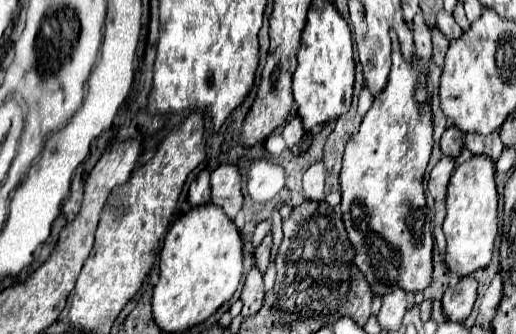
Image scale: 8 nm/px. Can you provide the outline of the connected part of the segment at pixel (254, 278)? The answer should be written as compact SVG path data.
M253 267L245 279L243 291L241 291L241 301L243 301L243 311L241 315L253 315L263 307L265 301L265 289L263 289L263 273Z

